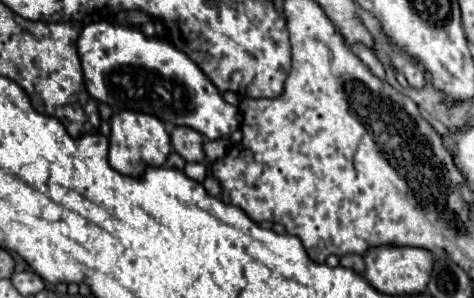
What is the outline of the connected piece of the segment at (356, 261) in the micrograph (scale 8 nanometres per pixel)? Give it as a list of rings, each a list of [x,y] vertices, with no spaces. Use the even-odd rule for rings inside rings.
[[[346,254],[340,258],[340,266],[344,268],[352,268],[356,270],[358,274],[364,274],[364,260],[360,254]]]

